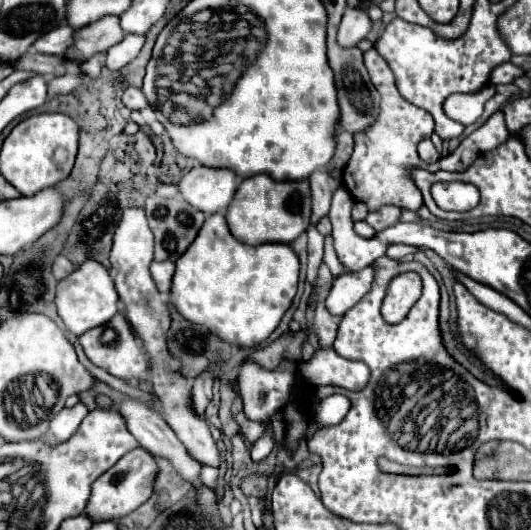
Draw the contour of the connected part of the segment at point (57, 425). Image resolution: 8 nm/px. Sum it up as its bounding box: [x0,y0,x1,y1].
[41,404,87,446]

